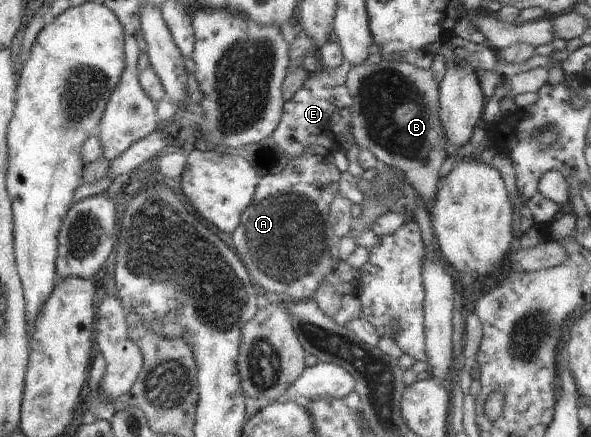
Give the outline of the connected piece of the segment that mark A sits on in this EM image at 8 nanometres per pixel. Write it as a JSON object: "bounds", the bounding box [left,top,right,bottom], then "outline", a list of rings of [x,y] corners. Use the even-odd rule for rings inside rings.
{"bounds":[232,146,362,302],"outline":[[[322,146],[307,148],[307,151],[304,152],[302,156],[298,156],[298,158],[290,158],[282,172],[262,177],[256,188],[254,198],[252,198],[252,204],[250,204],[248,208],[244,210],[244,213],[240,218],[240,224],[238,224],[238,228],[236,228],[232,234],[232,244],[234,244],[233,251],[239,257],[239,260],[244,268],[246,268],[246,272],[248,272],[250,281],[253,285],[258,285],[258,287],[267,292],[273,292],[274,299],[280,300],[289,298],[290,300],[296,302],[312,298],[314,292],[316,292],[318,288],[322,286],[322,284],[324,284],[324,286],[326,286],[326,284],[328,284],[328,286],[332,284],[332,288],[336,288],[336,292],[338,292],[340,296],[355,293],[356,288],[360,286],[360,276],[362,276],[362,270],[358,270],[358,268],[352,268],[352,266],[350,266],[350,264],[346,264],[345,261],[334,259],[330,253],[332,246],[336,246],[336,244],[339,245],[339,238],[333,232],[330,219],[330,210],[332,200],[334,200],[335,197],[339,194],[340,178],[341,173],[335,166],[334,156]]]}

